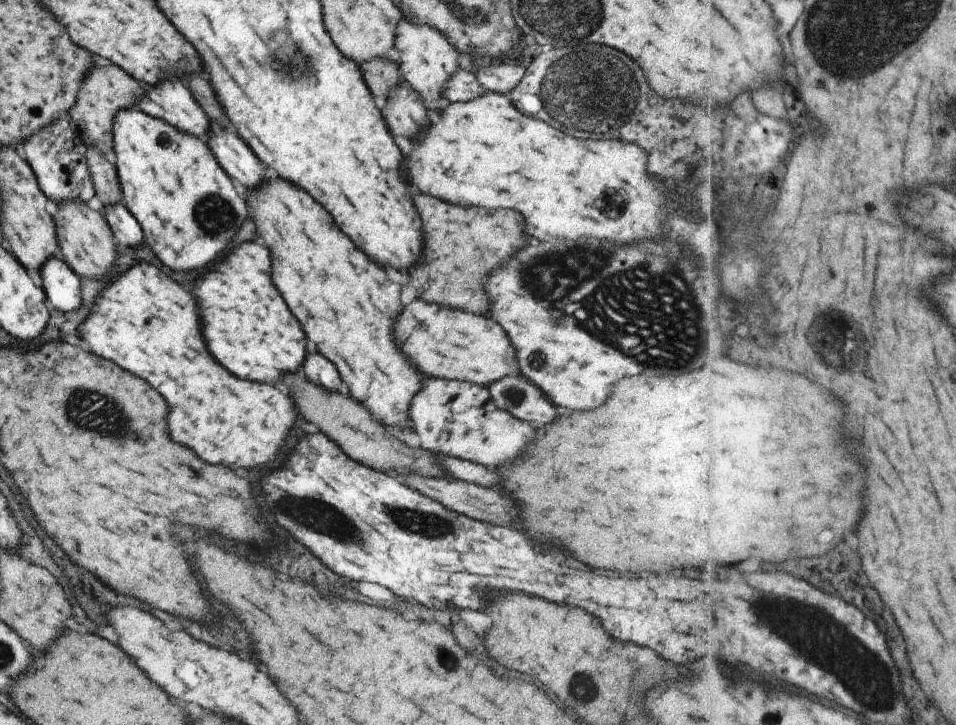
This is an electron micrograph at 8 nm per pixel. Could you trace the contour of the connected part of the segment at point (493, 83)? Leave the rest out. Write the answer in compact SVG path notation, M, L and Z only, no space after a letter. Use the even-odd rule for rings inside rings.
M492 61L488 66L479 67L474 72L474 77L483 91L505 94L520 81L523 73L524 68L514 63Z

